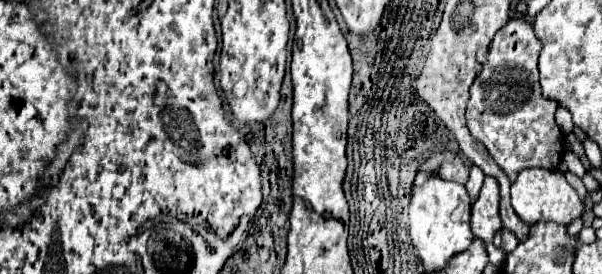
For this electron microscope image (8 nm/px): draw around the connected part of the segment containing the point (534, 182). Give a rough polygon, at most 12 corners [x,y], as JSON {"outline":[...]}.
{"outline":[[522,170],[512,208],[528,226],[570,224],[584,204],[558,170]]}

